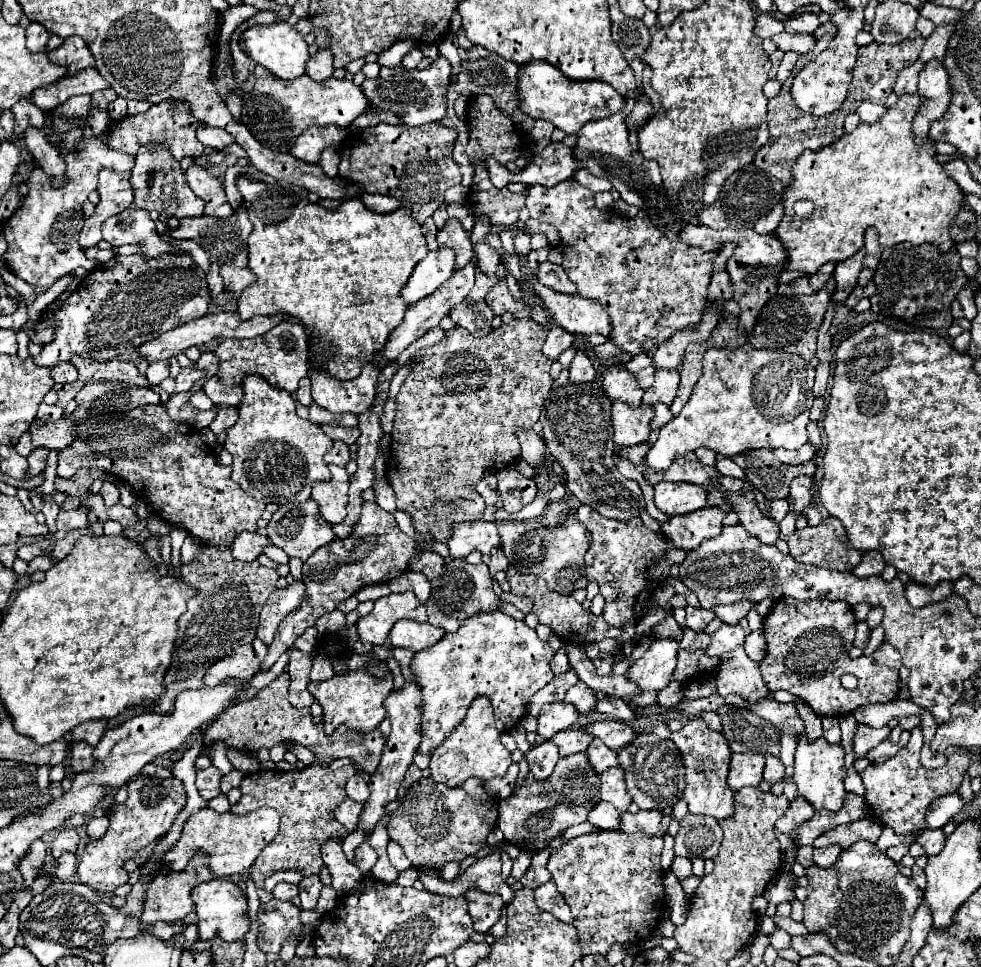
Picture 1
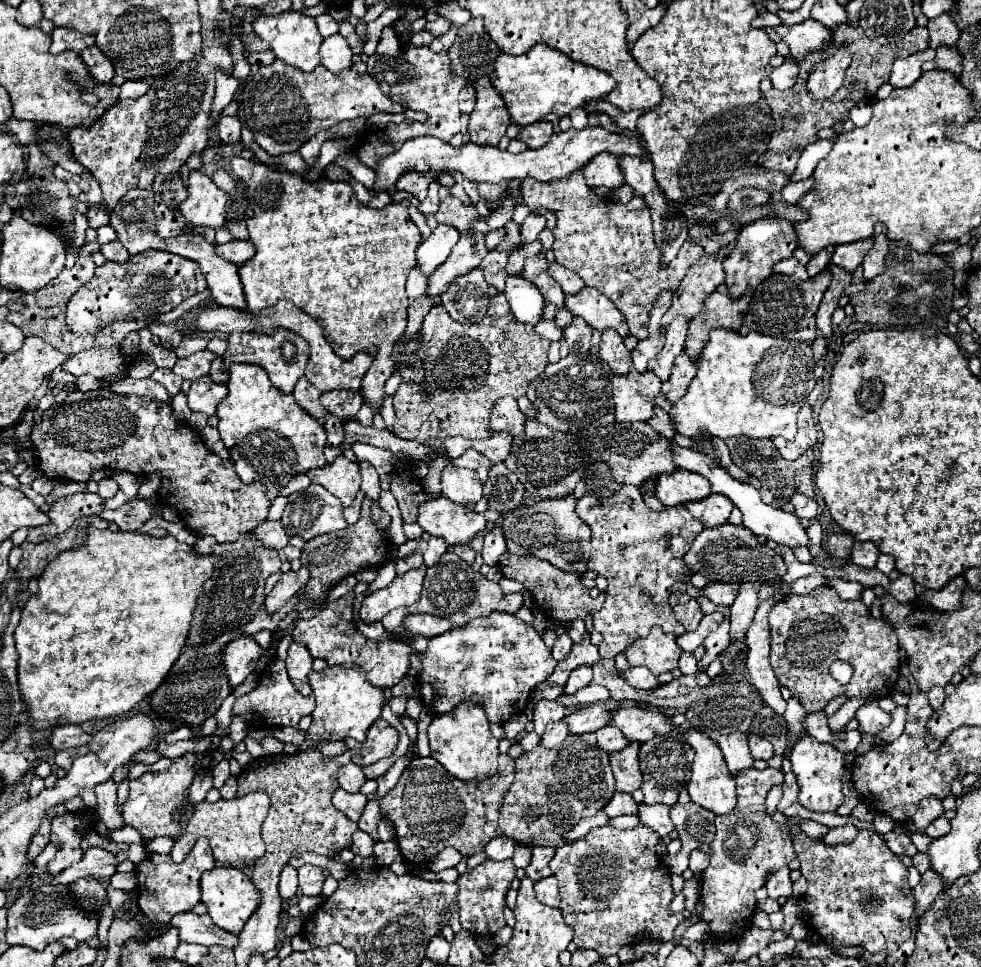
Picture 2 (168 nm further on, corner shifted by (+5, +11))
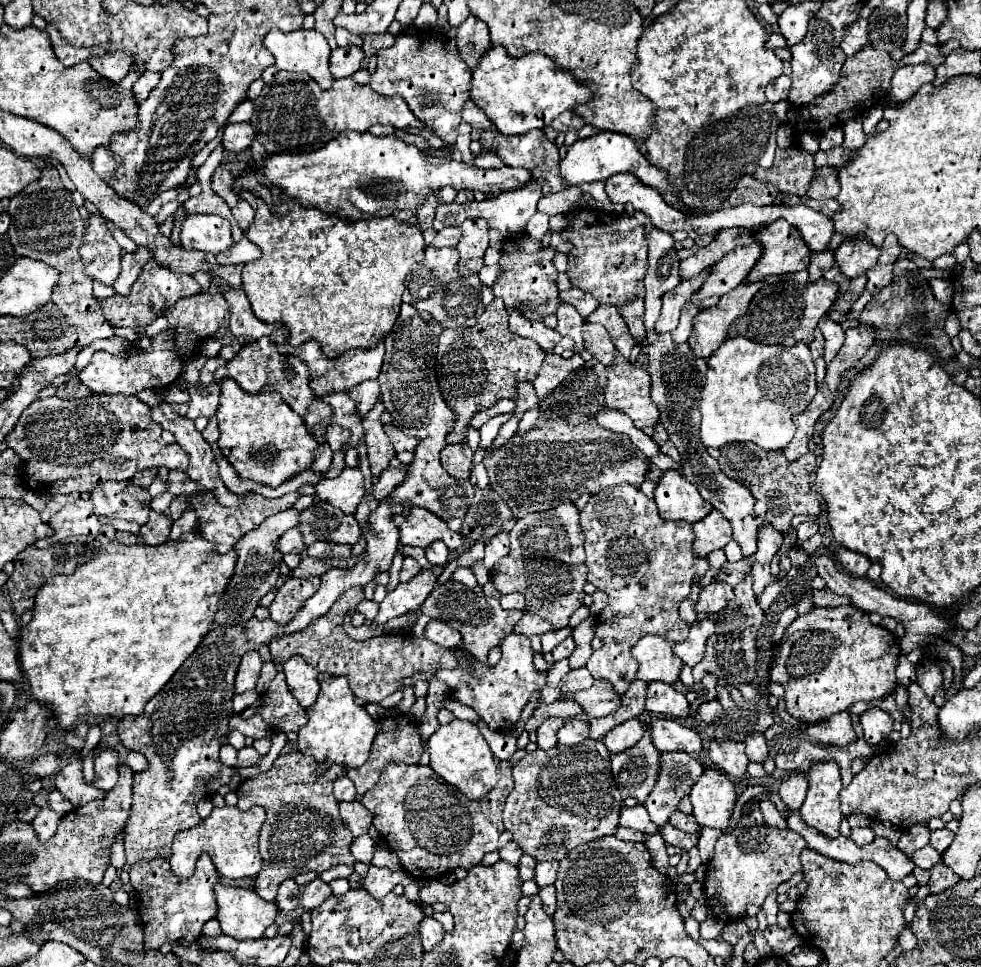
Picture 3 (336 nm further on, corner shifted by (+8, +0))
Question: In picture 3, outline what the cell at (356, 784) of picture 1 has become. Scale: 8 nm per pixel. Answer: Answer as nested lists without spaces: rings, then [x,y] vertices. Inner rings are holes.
[[[342,775],[342,777],[338,777],[334,781],[334,797],[338,801],[352,801],[352,799],[356,799],[356,787],[346,775]]]

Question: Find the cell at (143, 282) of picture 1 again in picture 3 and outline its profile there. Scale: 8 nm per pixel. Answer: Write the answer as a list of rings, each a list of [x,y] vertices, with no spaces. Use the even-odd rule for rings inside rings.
[[[150,261],[144,265],[138,281],[132,285],[132,291],[122,297],[122,295],[112,295],[108,299],[104,299],[100,303],[104,317],[110,325],[114,327],[146,327],[148,323],[152,323],[156,317],[164,315],[166,309],[170,309],[172,305],[176,305],[180,299],[190,297],[200,293],[200,285],[196,283],[194,277],[184,277],[178,273],[172,273],[170,269],[164,269],[162,265],[156,265],[156,261]]]

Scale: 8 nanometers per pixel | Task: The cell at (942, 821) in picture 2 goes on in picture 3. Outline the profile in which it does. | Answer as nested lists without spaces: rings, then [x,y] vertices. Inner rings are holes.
[[[936,829],[936,831],[932,831],[932,835],[930,835],[930,845],[938,851],[938,853],[944,853],[946,849],[948,849],[948,845],[952,843],[952,837],[954,837],[954,833],[950,831],[950,829]]]

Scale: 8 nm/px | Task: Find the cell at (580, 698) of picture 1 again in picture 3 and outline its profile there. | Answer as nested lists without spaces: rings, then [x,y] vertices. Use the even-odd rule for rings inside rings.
[[[582,667],[582,669],[570,671],[570,673],[562,679],[560,689],[562,689],[564,695],[568,695],[568,693],[576,693],[576,691],[588,689],[592,683],[594,683],[594,677],[588,673],[586,667]]]

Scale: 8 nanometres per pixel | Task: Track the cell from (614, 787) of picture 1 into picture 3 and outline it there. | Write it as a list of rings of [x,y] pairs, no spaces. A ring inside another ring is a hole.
[[[644,733],[640,743],[636,743],[634,747],[610,755],[612,775],[624,799],[634,797],[644,803],[658,779],[660,751],[656,751],[648,739],[648,733]]]

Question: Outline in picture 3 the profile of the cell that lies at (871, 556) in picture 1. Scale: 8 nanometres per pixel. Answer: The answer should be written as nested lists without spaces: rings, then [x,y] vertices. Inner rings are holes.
[[[844,547],[838,551],[838,561],[850,575],[856,575],[856,577],[864,577],[868,567],[872,565],[868,557],[864,557],[860,553],[854,553],[854,551],[848,551]]]

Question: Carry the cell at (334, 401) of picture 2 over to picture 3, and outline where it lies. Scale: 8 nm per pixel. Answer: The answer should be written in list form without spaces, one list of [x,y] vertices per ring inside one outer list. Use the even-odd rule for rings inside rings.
[[[364,381],[350,389],[348,395],[352,397],[352,401],[356,401],[356,411],[360,413],[360,417],[364,417],[372,409],[372,405],[380,399],[378,381]]]

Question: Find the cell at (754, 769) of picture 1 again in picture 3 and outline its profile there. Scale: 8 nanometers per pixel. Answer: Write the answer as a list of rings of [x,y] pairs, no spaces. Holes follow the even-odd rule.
[[[710,741],[708,755],[710,755],[712,763],[730,777],[742,777],[746,773],[748,757],[744,753],[744,743],[738,743],[738,741],[726,741],[726,743]]]

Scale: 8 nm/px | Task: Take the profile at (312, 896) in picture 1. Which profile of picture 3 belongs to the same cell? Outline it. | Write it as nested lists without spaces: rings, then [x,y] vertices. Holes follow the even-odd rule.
[[[316,877],[314,881],[310,881],[308,885],[302,887],[302,905],[304,905],[304,909],[312,911],[312,909],[316,909],[322,901],[326,901],[330,895],[332,895],[330,887]]]

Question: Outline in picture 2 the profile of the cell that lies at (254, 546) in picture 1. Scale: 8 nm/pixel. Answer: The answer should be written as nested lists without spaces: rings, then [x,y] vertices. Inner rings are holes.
[[[265,520],[261,526],[257,526],[255,530],[255,536],[265,544],[265,546],[271,546],[275,550],[281,550],[289,544],[289,534],[285,532],[285,528],[281,526],[279,520],[271,522],[271,520]]]

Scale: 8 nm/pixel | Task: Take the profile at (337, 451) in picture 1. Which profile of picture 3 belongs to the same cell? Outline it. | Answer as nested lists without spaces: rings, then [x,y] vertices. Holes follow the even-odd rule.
[[[330,425],[326,429],[326,441],[328,441],[328,445],[330,445],[330,449],[334,453],[342,449],[342,445],[348,441],[348,437],[350,437],[350,431],[340,427],[340,425]]]

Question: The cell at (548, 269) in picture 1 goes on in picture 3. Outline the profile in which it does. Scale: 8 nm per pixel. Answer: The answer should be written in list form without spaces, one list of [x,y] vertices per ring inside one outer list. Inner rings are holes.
[[[572,287],[572,289],[568,289],[568,291],[560,291],[560,293],[558,293],[558,299],[560,299],[560,303],[574,305],[576,311],[578,311],[584,319],[598,307],[596,299],[594,299],[590,293],[582,291],[582,289],[576,289],[576,287]]]

